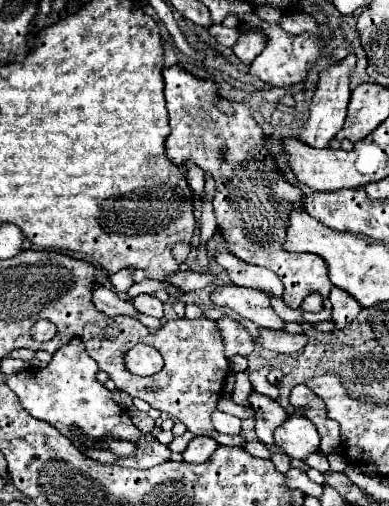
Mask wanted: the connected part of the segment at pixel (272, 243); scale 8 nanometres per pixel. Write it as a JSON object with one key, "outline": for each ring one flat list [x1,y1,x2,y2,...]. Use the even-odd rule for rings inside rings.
{"outline":[[172,65,170,69,164,71,164,83,166,83,164,87,166,107,170,113,170,129,172,129,166,139,166,155,178,167,184,167,184,161,192,161,214,177,216,181,216,197,212,201,214,215,228,251,232,251,232,255,236,255,244,263,262,265,274,271,284,283,282,301,290,309,300,309,306,295,320,293,324,301,322,311,318,313,302,311,302,317,308,323,330,321,332,305,328,301,328,293,332,289,332,283,328,279,328,267,324,259,312,253,288,253,282,249,288,213,292,211,292,205,302,207,304,193,282,179,280,171,276,169,276,163,264,149,264,131,254,121,250,105,232,103,236,115,234,117,224,115,214,107,216,101,220,99,220,95,216,93,216,83,198,79,180,69,178,65],[224,147,226,155,220,161,218,153]]}

